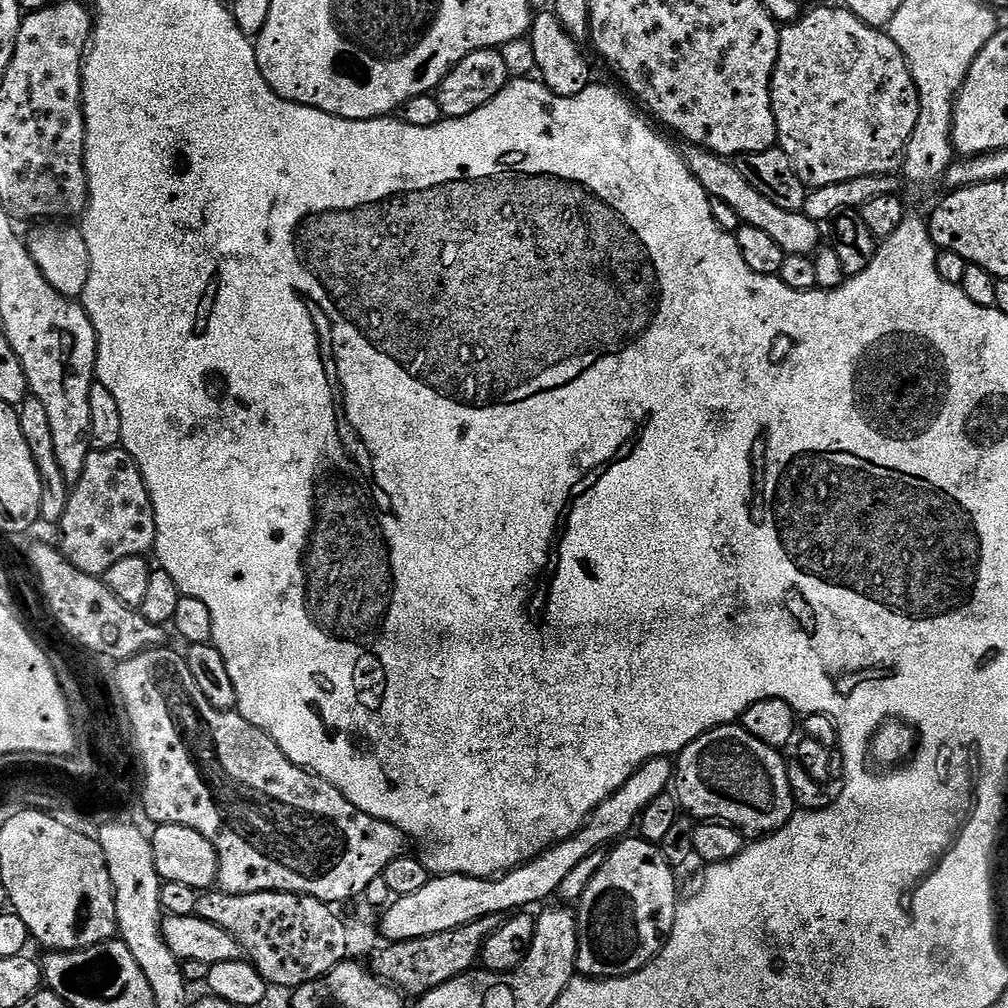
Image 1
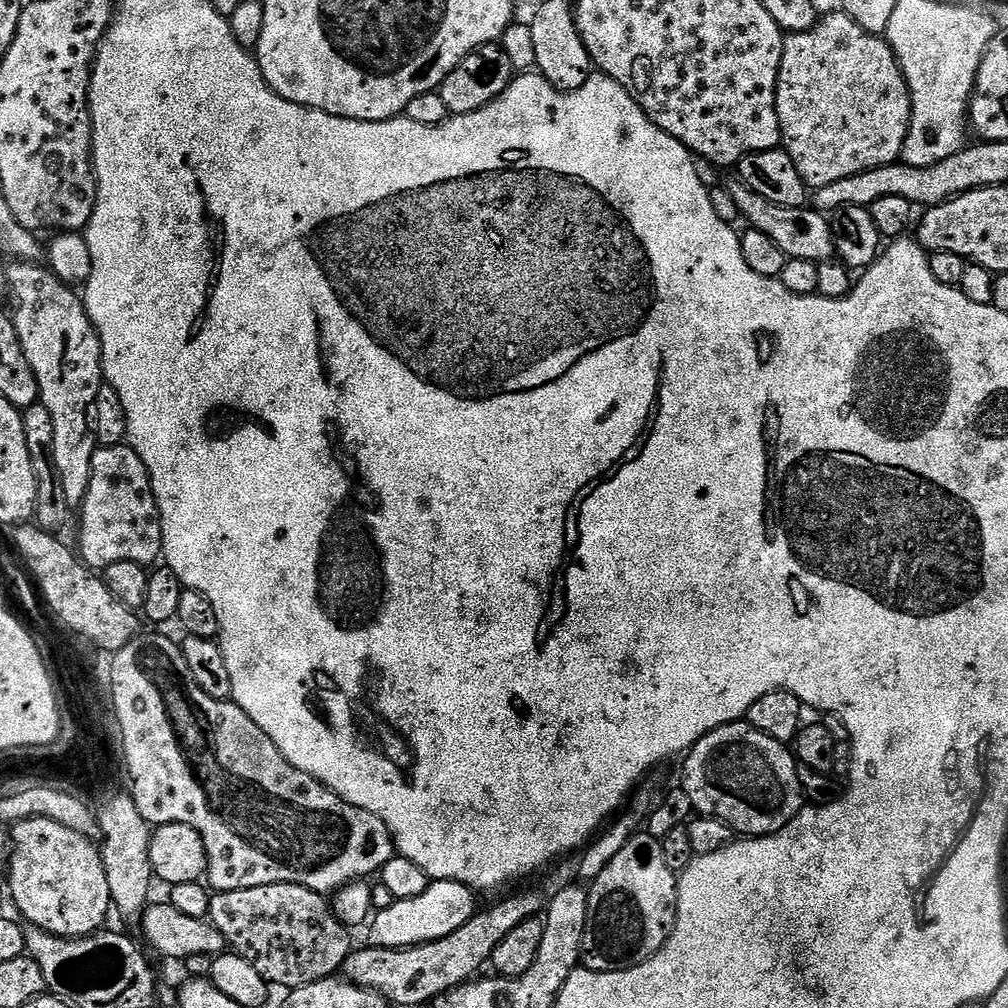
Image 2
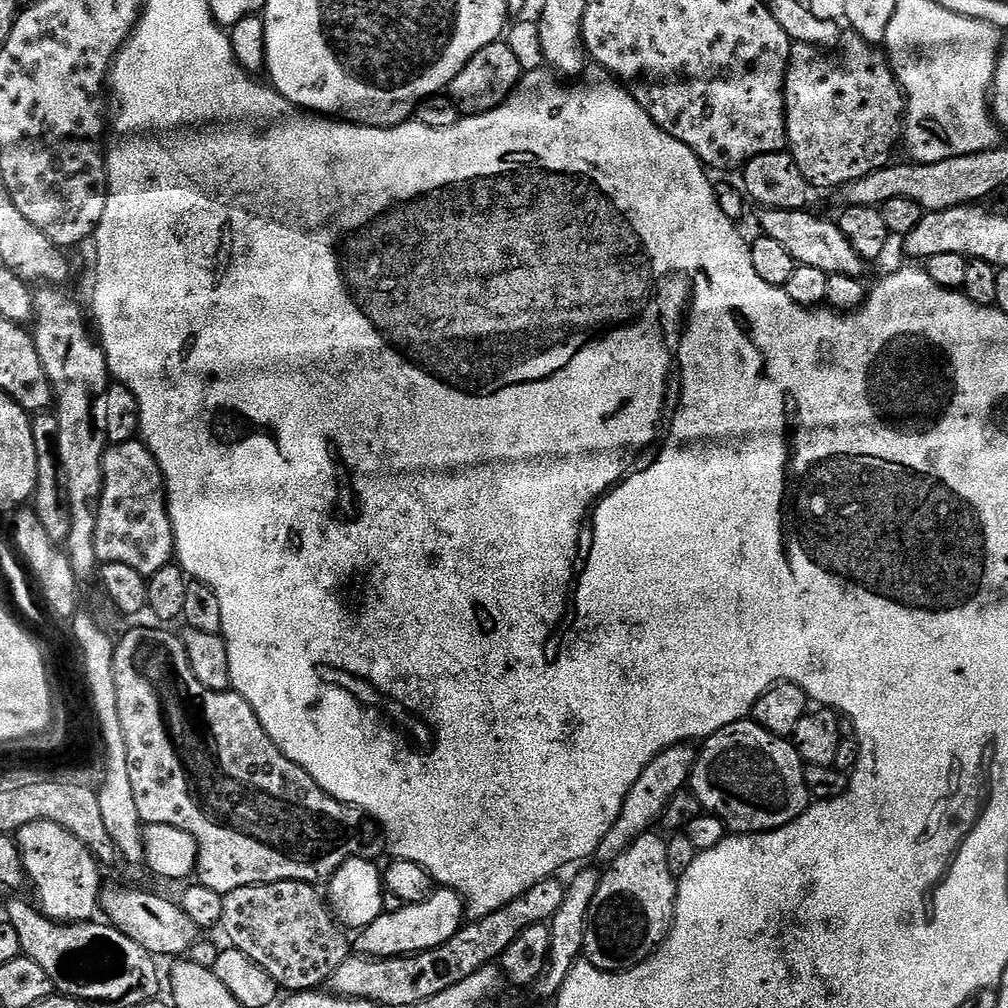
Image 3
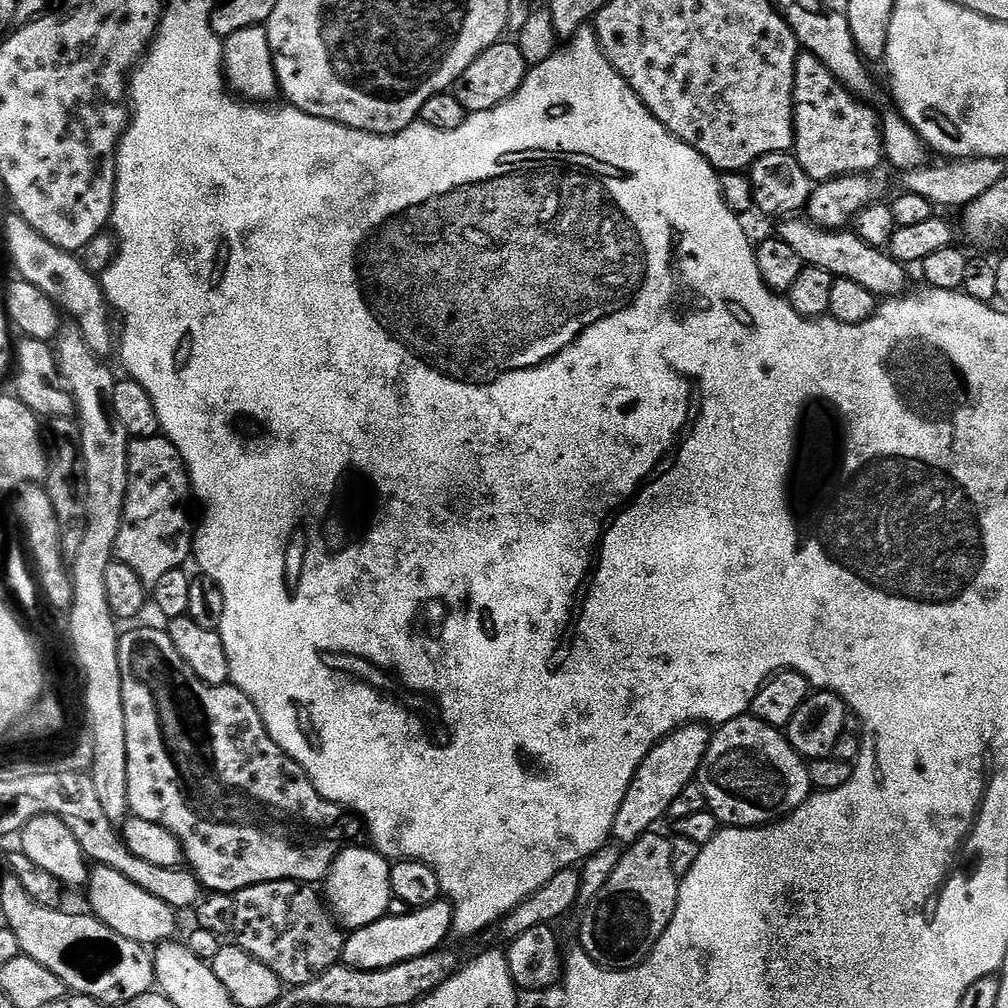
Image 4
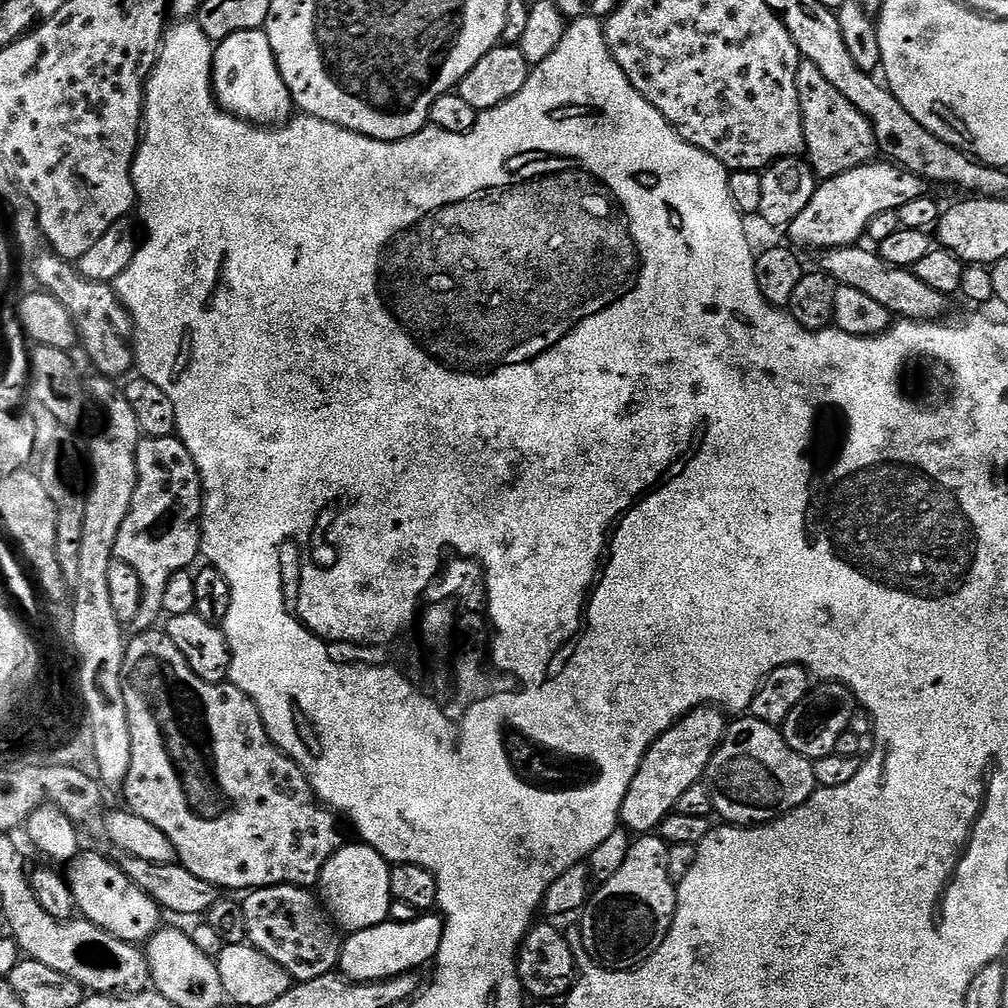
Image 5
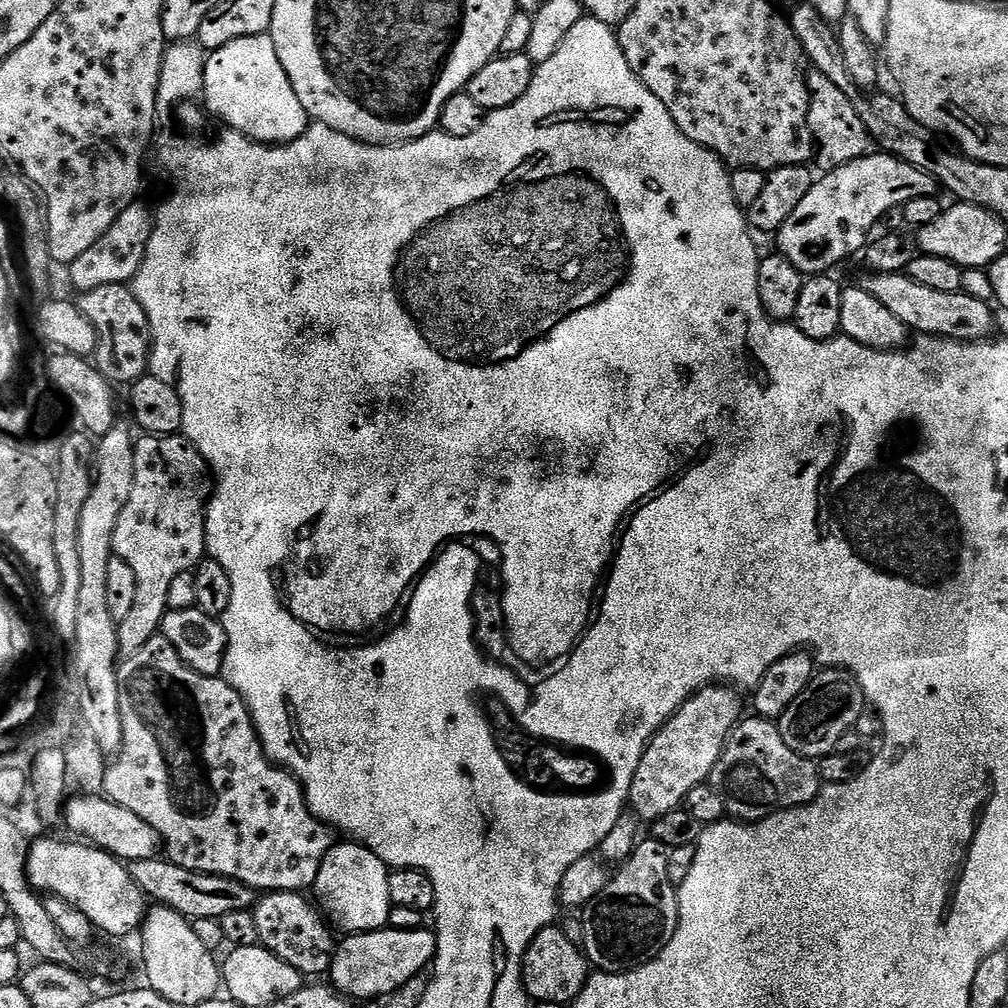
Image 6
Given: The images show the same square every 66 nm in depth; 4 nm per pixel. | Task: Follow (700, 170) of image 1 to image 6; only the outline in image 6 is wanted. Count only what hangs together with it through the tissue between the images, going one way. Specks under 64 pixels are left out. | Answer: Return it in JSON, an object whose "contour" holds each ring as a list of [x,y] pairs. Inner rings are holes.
{"contour":[[[868,274],[862,280],[866,294],[874,294],[882,306],[893,312],[913,333],[921,336],[943,336],[946,340],[987,340],[993,335],[992,312],[989,301],[970,298],[958,291],[942,294],[942,290],[926,290],[926,286],[913,284],[907,274]]]}

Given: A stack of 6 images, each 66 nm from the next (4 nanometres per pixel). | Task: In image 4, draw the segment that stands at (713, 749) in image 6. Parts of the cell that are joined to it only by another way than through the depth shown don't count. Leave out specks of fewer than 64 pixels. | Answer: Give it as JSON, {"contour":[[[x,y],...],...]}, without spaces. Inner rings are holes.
{"contour":[[[703,723],[686,724],[678,728],[664,740],[659,740],[646,754],[642,766],[634,774],[630,786],[620,803],[618,814],[614,818],[611,839],[617,845],[627,846],[640,836],[647,836],[661,819],[667,817],[670,802],[682,794],[687,784],[696,779],[696,771],[702,766],[702,758],[708,749],[710,732]],[[617,840],[617,841],[616,841]]]}

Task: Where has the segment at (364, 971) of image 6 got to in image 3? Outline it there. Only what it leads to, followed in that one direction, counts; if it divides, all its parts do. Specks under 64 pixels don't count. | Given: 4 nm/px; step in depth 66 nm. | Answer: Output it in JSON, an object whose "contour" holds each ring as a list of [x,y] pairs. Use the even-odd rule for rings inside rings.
{"contour":[[[437,887],[426,902],[405,904],[397,912],[383,911],[376,921],[363,928],[354,940],[357,953],[366,956],[410,956],[413,952],[425,952],[434,946],[442,946],[465,923],[466,909],[463,900],[448,888]]]}

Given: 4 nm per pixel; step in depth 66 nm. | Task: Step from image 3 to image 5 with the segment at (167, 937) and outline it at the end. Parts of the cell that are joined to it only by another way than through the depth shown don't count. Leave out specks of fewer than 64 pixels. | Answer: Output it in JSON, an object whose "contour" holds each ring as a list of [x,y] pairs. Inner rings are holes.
{"contour":[[[84,850],[71,857],[68,866],[66,879],[68,887],[72,890],[71,900],[83,919],[106,930],[114,938],[137,946],[143,945],[160,930],[162,926],[160,905],[154,903],[138,886],[134,886],[130,878],[126,878],[119,863],[112,861],[111,864],[106,857]]]}

